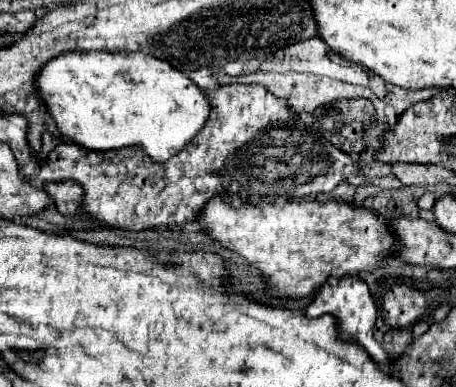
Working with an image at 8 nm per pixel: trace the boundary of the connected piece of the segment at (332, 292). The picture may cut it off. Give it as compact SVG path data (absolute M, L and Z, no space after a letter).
M333 276L327 278L327 282L319 288L319 292L315 294L313 302L307 306L305 310L307 318L319 318L323 314L335 314L339 318L339 330L349 336L349 338L355 338L369 354L371 358L377 362L377 364L383 364L387 370L391 370L391 364L395 358L391 358L387 354L387 350L375 342L373 338L373 326L375 326L375 320L377 320L377 306L371 298L371 292L369 292L369 286L357 278L357 276L343 276L343 278L333 278Z

